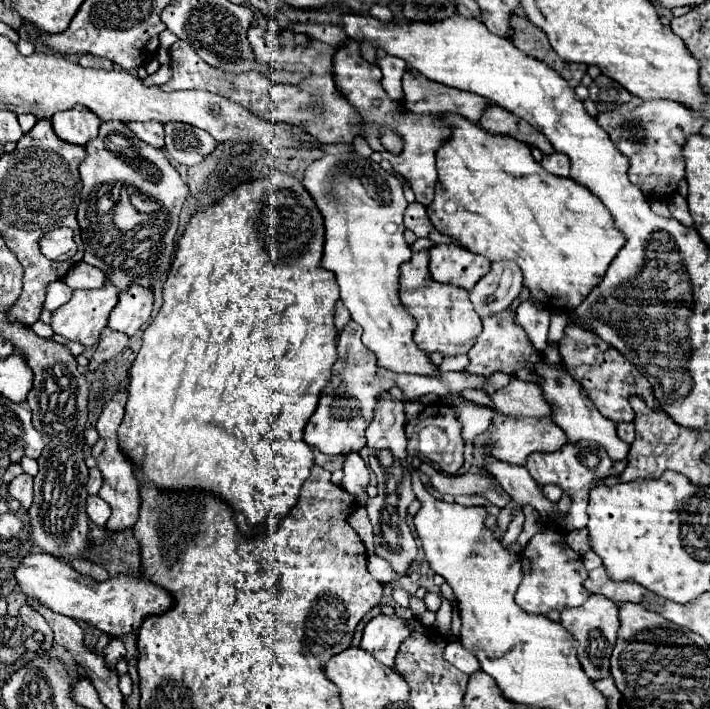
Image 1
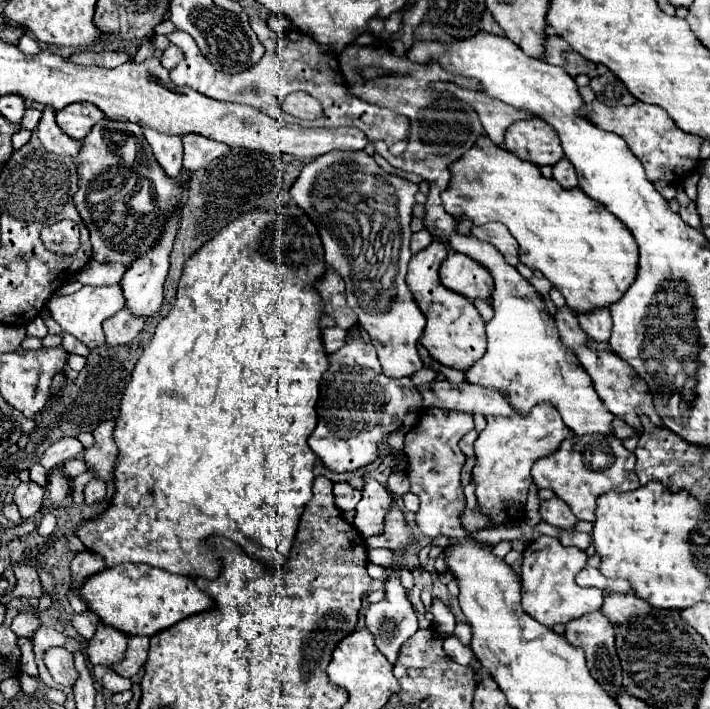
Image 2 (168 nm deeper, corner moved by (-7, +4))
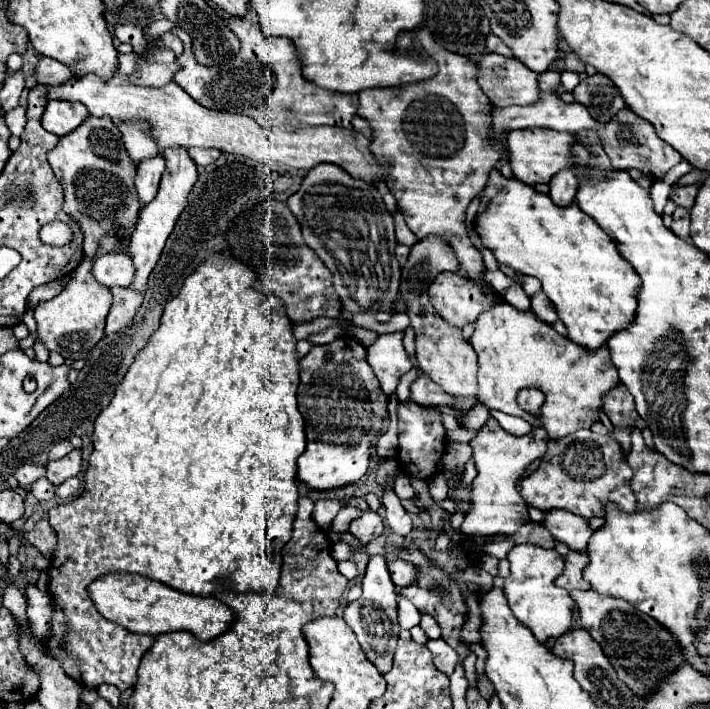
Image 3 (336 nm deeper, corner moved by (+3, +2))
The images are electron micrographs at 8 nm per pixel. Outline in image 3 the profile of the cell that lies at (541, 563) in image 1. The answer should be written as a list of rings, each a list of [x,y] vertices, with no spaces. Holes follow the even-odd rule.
[[[522,544],[510,550],[508,562],[510,562],[510,576],[504,582],[504,594],[512,614],[518,618],[518,622],[522,622],[526,628],[532,630],[534,638],[540,644],[544,644],[548,638],[562,636],[572,622],[572,606],[574,606],[570,594],[554,586],[556,576],[564,570],[564,558],[554,548],[546,550],[540,546]]]

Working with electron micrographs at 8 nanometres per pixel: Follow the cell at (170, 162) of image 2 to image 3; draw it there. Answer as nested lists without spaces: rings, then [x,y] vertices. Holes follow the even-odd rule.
[[[156,156],[156,158],[142,160],[140,162],[138,174],[136,174],[136,180],[134,180],[134,186],[136,186],[138,198],[140,198],[142,204],[148,204],[148,202],[154,200],[164,168],[166,168],[166,162],[164,162],[162,156]]]

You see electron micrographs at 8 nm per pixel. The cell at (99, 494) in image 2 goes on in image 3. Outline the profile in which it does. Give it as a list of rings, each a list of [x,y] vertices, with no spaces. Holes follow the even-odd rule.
[[[68,478],[64,480],[60,486],[56,486],[56,496],[62,498],[62,500],[68,500],[68,498],[74,498],[78,496],[82,490],[82,484],[78,478]]]

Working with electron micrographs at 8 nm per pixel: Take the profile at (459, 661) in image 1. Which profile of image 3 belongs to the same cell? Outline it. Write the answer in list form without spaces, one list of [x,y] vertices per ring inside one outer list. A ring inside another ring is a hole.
[[[442,638],[438,640],[428,640],[428,650],[432,652],[434,656],[434,664],[438,670],[442,670],[446,676],[450,676],[456,668],[456,662],[458,662],[458,654],[454,648],[450,648]]]

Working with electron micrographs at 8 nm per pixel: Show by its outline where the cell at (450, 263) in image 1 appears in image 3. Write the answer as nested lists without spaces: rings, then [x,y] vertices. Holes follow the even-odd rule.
[[[452,272],[438,274],[428,288],[428,296],[434,310],[456,328],[476,322],[478,316],[494,304],[492,292],[474,280]]]

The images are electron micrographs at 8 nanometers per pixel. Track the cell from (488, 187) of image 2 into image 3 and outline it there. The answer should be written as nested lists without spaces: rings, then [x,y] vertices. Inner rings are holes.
[[[492,170],[490,180],[488,180],[488,186],[486,186],[484,192],[482,192],[480,206],[482,206],[482,210],[480,210],[480,214],[476,216],[474,230],[478,232],[482,244],[484,244],[488,250],[492,250],[494,258],[496,258],[500,264],[506,264],[506,266],[514,268],[516,272],[522,272],[522,274],[528,274],[528,276],[534,276],[534,278],[540,280],[542,290],[544,290],[544,294],[552,300],[552,304],[554,304],[554,308],[556,308],[556,312],[558,312],[558,318],[564,322],[564,326],[566,326],[566,330],[568,330],[568,338],[570,338],[570,340],[574,340],[576,344],[584,346],[584,348],[590,350],[590,352],[596,352],[598,348],[606,346],[606,340],[608,340],[614,332],[620,332],[622,328],[628,328],[628,324],[630,324],[630,320],[634,320],[634,312],[636,312],[636,296],[638,296],[638,284],[640,284],[638,274],[636,274],[634,268],[620,256],[620,252],[616,250],[614,240],[610,240],[610,236],[608,236],[590,216],[586,216],[576,204],[566,206],[566,208],[560,208],[560,206],[556,206],[556,204],[550,200],[548,194],[538,194],[532,186],[522,184],[522,182],[516,180],[516,178],[508,180],[508,178],[504,178],[498,170]]]

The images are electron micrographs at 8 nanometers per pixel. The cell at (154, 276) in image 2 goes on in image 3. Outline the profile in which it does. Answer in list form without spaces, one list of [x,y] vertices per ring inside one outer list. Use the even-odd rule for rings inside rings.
[[[164,148],[162,156],[166,160],[166,170],[162,174],[158,196],[140,210],[136,228],[130,234],[130,244],[128,244],[128,254],[130,254],[130,258],[134,262],[134,268],[136,268],[136,276],[134,276],[132,288],[140,290],[140,292],[146,290],[148,276],[150,276],[152,268],[156,266],[156,262],[160,258],[160,252],[162,252],[170,232],[174,230],[174,224],[176,224],[178,216],[182,214],[182,210],[188,204],[188,194],[190,194],[192,186],[198,180],[198,168],[196,168],[194,160],[190,160],[190,154],[188,154],[186,148]]]

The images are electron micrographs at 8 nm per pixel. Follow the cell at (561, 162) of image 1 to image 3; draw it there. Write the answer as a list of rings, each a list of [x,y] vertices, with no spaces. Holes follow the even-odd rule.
[[[572,170],[558,172],[550,182],[550,198],[558,206],[568,206],[574,202],[574,196],[578,192],[578,178]]]

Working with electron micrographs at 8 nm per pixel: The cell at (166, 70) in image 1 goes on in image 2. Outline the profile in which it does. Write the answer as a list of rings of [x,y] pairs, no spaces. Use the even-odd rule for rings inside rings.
[[[170,46],[170,48],[162,54],[160,62],[162,62],[162,66],[164,66],[166,70],[174,70],[174,68],[176,68],[176,64],[178,64],[182,58],[184,58],[184,54],[182,54],[176,46]]]

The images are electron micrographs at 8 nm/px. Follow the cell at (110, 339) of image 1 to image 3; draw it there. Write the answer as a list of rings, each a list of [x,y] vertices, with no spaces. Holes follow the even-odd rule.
[[[114,286],[110,288],[114,302],[112,308],[108,312],[108,322],[106,322],[106,336],[114,334],[118,330],[122,330],[126,324],[132,322],[136,310],[142,304],[142,294],[134,288],[122,288],[122,286]]]

